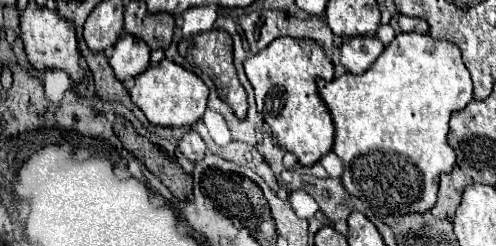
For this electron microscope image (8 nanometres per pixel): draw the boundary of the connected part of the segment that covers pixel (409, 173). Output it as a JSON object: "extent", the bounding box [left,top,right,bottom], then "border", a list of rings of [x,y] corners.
{"extent":[316,34,472,216],"border":[[[398,34],[368,72],[360,76],[346,72],[330,82],[316,80],[316,84],[336,128],[332,150],[344,164],[340,180],[346,192],[366,200],[380,216],[431,210],[436,204],[440,174],[450,172],[456,158],[446,142],[450,114],[462,110],[472,100],[472,80],[462,62],[460,48],[448,40],[434,40],[428,34]]]}

